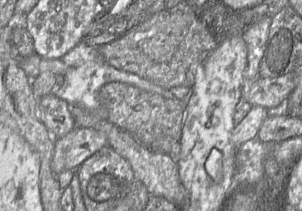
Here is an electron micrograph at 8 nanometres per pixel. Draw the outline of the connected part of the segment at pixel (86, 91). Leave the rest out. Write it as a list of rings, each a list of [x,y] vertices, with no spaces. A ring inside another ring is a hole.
[[[80,42],[61,60],[67,66],[67,71],[64,84],[56,92],[56,96],[69,105],[81,105],[107,118],[106,110],[99,99],[99,91],[108,83],[106,70],[109,64],[102,58],[99,47]]]

